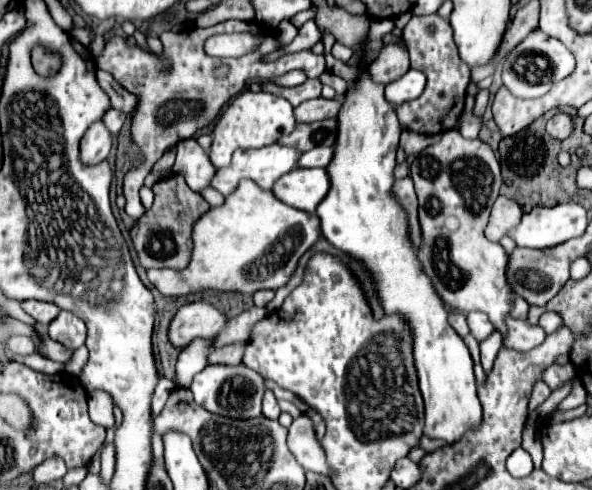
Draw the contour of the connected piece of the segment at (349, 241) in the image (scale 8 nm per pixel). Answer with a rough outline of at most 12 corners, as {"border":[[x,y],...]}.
{"border":[[369,77],[337,113],[321,233],[411,323],[425,435],[483,417],[473,361],[391,195],[401,125]]}

